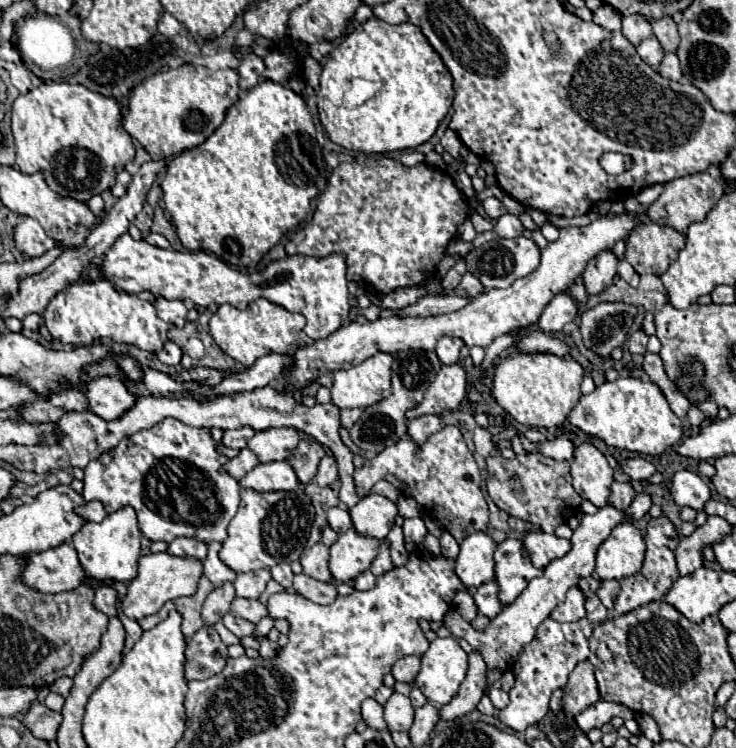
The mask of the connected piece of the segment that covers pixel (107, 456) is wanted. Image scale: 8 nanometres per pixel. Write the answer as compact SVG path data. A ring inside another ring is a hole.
M164 418L156 426L136 432L122 440L110 452L104 452L100 458L92 460L84 470L84 500L100 500L108 512L120 510L122 504L130 504L138 514L140 530L146 538L172 542L178 536L192 536L206 544L224 542L226 528L234 518L240 504L240 484L224 472L224 464L230 460L218 452L220 442L216 442L208 428L192 428L182 424L176 418ZM144 504L154 504L144 510Z

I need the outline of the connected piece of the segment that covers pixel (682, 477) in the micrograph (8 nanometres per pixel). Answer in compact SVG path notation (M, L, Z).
M680 470L674 474L670 494L678 506L688 506L694 510L702 510L710 500L708 484L690 470Z

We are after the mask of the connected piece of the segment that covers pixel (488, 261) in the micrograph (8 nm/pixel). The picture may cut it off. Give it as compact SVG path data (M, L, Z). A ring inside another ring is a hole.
M518 236L514 240L496 240L494 238L494 240L482 244L480 248L474 248L466 254L468 272L474 274L486 290L490 290L490 288L508 288L508 286L514 284L514 280L524 278L530 272L534 272L538 268L538 264L540 264L540 250L526 236Z

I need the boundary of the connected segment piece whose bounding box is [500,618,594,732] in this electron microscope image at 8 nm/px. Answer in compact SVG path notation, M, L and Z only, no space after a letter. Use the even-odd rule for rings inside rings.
M546 618L530 644L524 646L522 654L512 666L516 684L510 690L510 704L500 710L500 720L510 726L516 732L526 730L532 724L538 724L548 714L548 700L556 688L564 688L568 682L570 672L584 660L588 660L588 638L592 636L594 624L590 624L588 618L582 618L578 622L562 624L552 618Z

